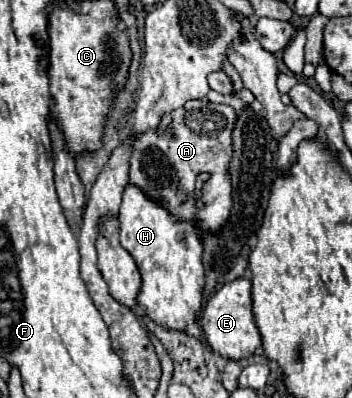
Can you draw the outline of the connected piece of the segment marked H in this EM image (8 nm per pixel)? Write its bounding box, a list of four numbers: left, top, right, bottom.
[119,186,203,332]

